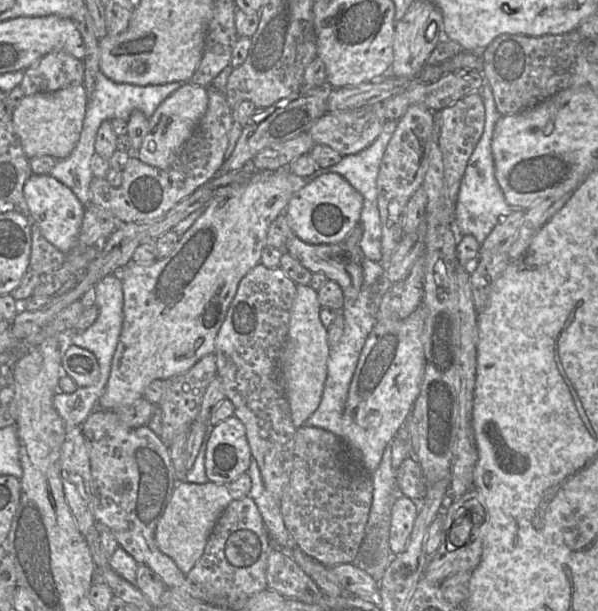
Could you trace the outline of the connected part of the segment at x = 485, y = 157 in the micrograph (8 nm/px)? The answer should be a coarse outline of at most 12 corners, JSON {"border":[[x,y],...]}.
{"border":[[489,83],[485,128],[456,201],[459,236],[483,243],[515,208],[495,177],[491,142],[502,115]]}

